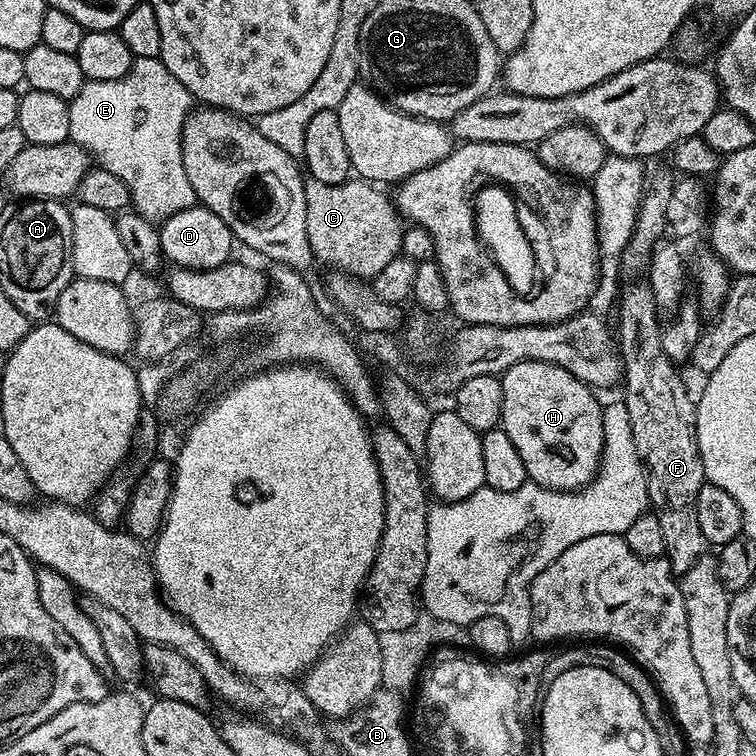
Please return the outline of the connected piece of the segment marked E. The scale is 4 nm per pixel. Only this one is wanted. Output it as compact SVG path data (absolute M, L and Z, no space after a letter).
M135 57L130 70L122 78L110 82L90 80L68 105L70 110L70 140L80 144L88 155L98 161L99 167L118 174L132 195L131 207L147 220L163 222L178 210L197 207L194 187L186 176L183 165L183 126L194 111L194 98L159 58Z

